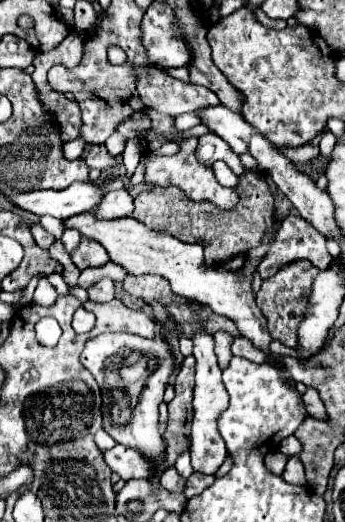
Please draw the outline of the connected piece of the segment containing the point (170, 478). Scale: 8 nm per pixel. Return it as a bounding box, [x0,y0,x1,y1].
[160,467,186,493]

